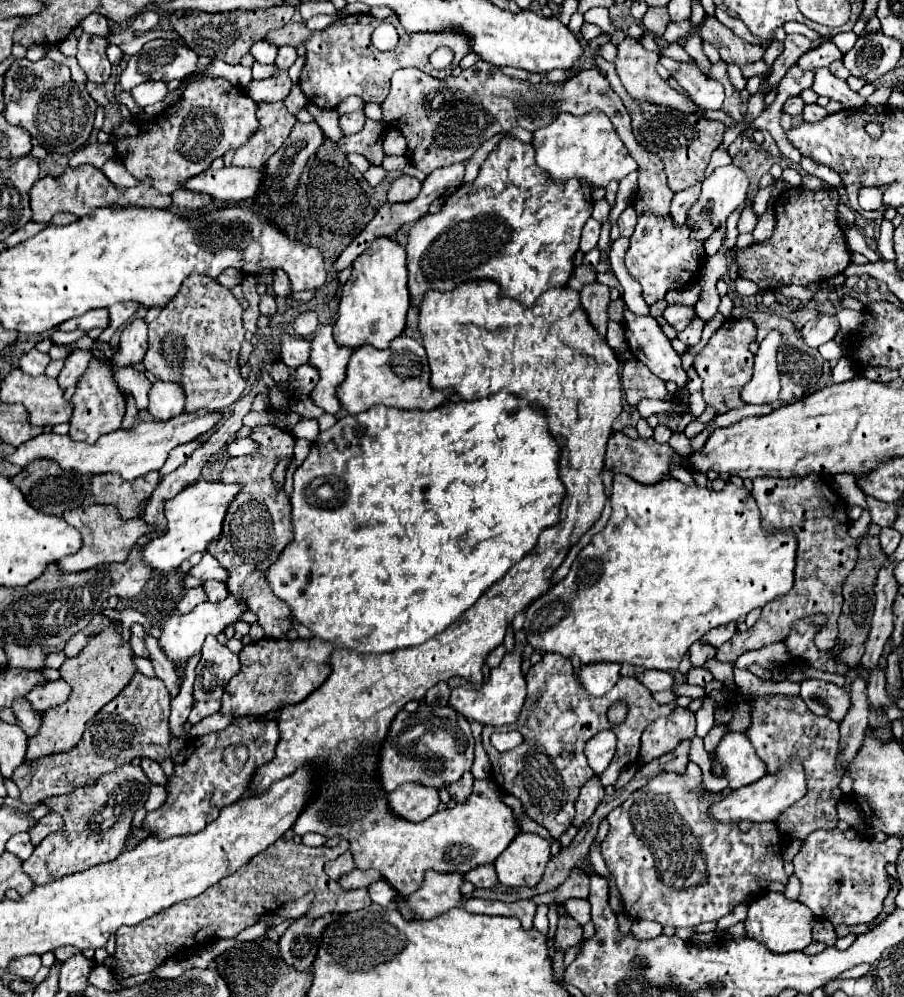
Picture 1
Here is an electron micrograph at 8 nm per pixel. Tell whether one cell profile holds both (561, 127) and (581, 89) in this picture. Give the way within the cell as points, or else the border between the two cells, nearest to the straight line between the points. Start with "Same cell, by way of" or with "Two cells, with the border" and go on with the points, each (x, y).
Two cells, with the border (533, 132), (552, 123), (559, 116), (559, 113), (565, 112), (576, 116), (583, 116), (591, 111), (599, 110), (609, 117), (619, 136)

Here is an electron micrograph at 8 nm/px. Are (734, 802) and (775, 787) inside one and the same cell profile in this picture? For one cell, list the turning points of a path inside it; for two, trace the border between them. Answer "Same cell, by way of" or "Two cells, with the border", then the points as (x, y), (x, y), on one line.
Same cell, by way of (748, 806), (775, 790)

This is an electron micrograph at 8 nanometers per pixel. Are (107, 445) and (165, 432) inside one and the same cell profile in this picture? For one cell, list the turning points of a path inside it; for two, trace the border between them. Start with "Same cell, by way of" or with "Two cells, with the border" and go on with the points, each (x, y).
Same cell, by way of (136, 444)

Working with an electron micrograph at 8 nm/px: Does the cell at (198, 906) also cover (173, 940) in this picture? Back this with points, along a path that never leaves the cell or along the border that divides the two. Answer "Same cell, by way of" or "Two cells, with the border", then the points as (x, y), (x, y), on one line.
Same cell, by way of (182, 918)

